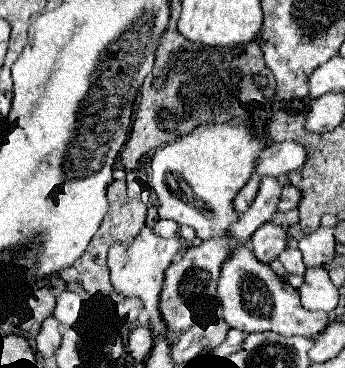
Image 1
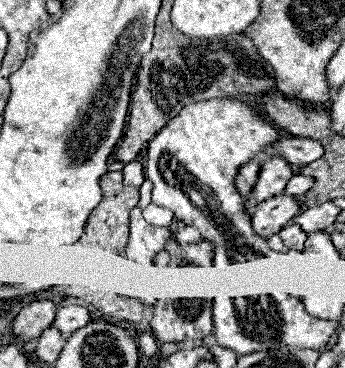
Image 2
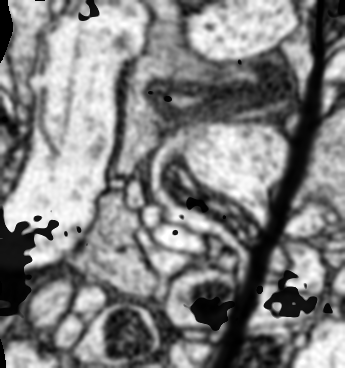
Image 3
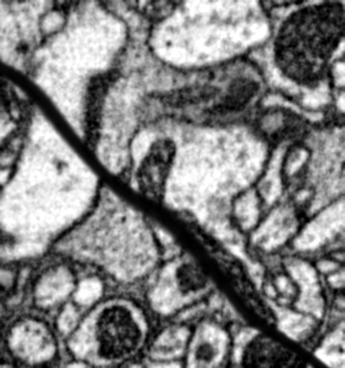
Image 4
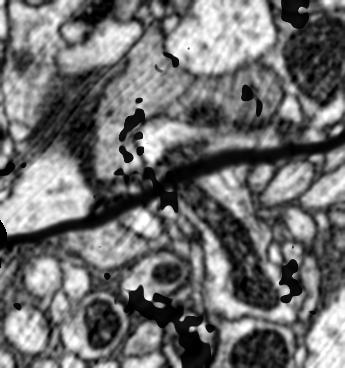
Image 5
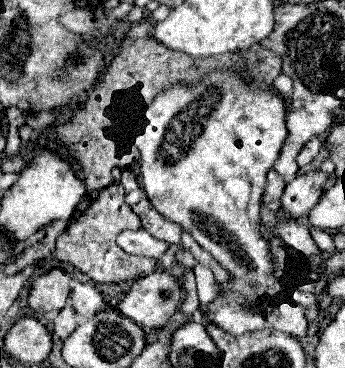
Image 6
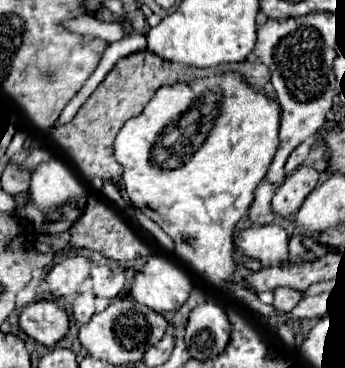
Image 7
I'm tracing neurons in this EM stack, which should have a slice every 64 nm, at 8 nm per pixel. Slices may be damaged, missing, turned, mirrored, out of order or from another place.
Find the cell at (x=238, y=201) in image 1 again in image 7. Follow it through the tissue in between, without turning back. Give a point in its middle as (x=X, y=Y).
(x=260, y=209)

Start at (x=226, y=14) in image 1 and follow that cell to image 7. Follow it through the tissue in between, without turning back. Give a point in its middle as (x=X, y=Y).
(x=217, y=24)

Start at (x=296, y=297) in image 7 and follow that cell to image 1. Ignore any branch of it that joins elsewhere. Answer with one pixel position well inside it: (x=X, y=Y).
(x=292, y=261)

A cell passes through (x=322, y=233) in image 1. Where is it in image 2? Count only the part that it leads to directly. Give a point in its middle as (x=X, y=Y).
(x=318, y=217)

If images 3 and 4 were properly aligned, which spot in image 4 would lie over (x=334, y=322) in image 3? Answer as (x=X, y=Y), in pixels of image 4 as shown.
(x=335, y=344)

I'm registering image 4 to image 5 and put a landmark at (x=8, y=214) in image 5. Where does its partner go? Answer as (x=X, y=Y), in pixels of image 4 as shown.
(x=18, y=194)

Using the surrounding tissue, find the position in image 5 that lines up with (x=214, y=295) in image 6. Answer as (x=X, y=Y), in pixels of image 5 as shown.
(x=209, y=275)

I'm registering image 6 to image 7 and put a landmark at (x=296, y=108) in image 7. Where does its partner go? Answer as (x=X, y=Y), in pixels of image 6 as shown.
(x=309, y=102)

